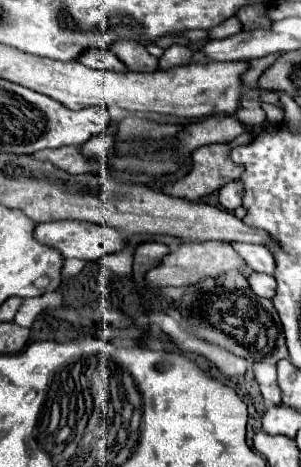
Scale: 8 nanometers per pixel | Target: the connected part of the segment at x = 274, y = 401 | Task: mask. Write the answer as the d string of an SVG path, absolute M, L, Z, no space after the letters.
M278 383L262 385L262 397L266 399L266 405L280 405L280 387L278 387Z

